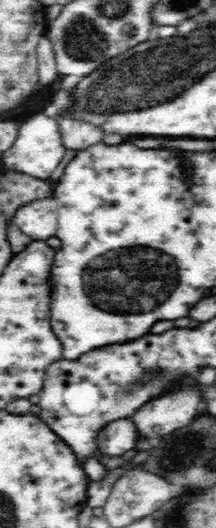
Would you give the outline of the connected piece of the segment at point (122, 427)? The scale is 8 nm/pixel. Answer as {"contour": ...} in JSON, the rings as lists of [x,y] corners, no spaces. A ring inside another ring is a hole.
{"contour":[[[130,418],[114,420],[98,432],[96,448],[100,453],[109,456],[122,456],[126,451],[135,449],[136,437],[135,425]]]}

